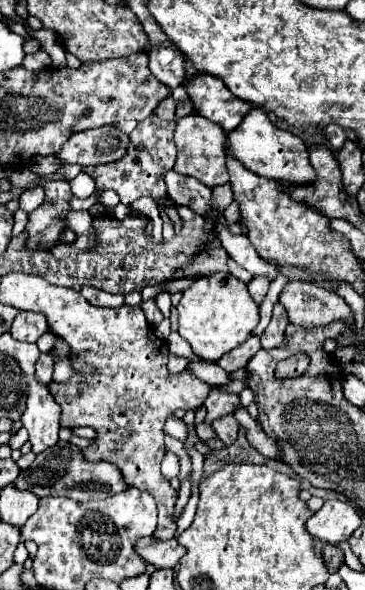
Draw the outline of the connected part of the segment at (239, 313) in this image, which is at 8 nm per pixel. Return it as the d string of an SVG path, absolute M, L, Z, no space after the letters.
M214 273L206 279L196 279L178 303L178 333L190 343L192 351L210 363L242 345L258 325L258 307L252 301L248 287L230 273Z

